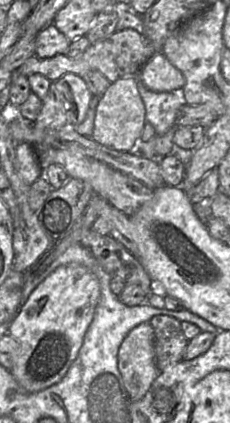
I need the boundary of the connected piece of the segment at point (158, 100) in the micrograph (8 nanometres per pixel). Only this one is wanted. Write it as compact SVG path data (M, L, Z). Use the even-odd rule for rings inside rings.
M138 74L135 77L145 106L146 122L154 127L156 135L166 133L173 126L176 126L177 113L185 104L180 95L181 90L154 92L145 87Z

